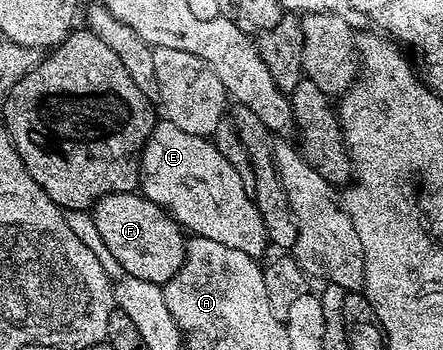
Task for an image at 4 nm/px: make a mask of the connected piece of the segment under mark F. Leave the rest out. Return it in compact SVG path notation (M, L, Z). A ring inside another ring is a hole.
M141 192L109 193L92 206L92 216L104 247L136 279L148 279L148 283L163 286L180 271L186 258L187 234L181 225L156 203L152 203Z

